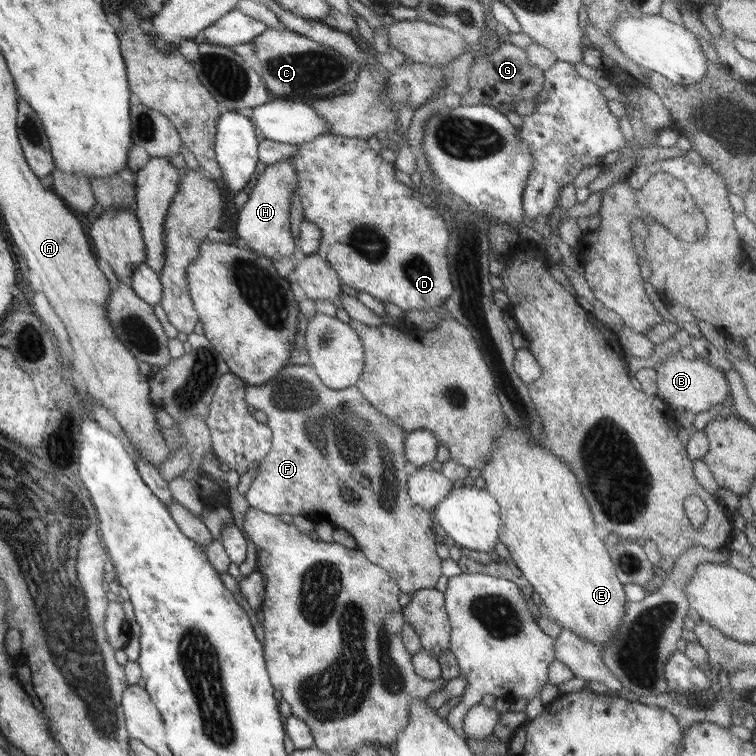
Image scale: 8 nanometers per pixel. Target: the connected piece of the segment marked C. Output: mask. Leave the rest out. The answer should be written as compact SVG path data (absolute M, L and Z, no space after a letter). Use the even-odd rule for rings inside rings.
M266 28L251 44L259 61L259 76L265 88L279 98L307 103L313 99L347 94L354 85L357 69L335 49L307 39L307 37L287 29Z

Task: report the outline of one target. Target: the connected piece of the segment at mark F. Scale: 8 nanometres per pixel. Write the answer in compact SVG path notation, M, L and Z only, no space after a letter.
M285 364L283 368L279 370L279 373L268 382L265 382L265 384L261 386L247 386L244 397L247 405L252 406L255 410L261 410L261 412L265 414L267 417L266 425L272 432L270 450L259 462L257 475L255 475L255 478L251 481L247 492L243 494L243 498L248 506L260 510L265 514L280 516L286 519L299 514L311 520L313 523L319 523L320 521L329 522L333 527L342 528L345 532L348 532L356 542L355 548L361 551L369 562L385 570L393 579L393 582L396 582L396 586L401 593L411 596L411 594L417 590L434 588L437 578L441 576L441 560L437 557L437 553L435 553L436 542L433 540L434 530L431 529L431 512L427 512L427 510L423 510L423 508L419 508L419 506L413 504L407 494L406 482L408 474L412 471L409 469L409 465L404 456L405 432L402 428L390 422L385 415L375 410L371 404L368 404L367 399L359 393L359 390L357 390L355 386L345 388L344 390L330 390L326 388L318 380L310 364Z

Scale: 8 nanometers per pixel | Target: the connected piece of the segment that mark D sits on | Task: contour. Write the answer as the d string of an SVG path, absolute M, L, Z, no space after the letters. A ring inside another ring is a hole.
M327 132L327 134L323 133L309 142L300 144L299 149L291 156L293 170L297 174L297 190L295 196L300 201L304 220L313 222L321 230L321 241L319 241L319 249L317 249L316 254L335 270L335 274L341 278L343 284L354 288L356 291L366 292L382 303L391 302L391 304L399 307L402 312L409 310L435 310L442 306L444 300L452 293L447 260L447 247L449 246L450 233L448 216L437 215L431 206L425 206L421 202L420 189L418 187L411 188L397 181L393 174L394 165L385 161L379 153L369 149L365 141L365 139L347 138L346 136L334 135Z

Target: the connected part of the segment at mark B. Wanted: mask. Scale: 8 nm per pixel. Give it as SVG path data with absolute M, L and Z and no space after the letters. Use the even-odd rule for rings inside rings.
M680 354L667 359L665 363L661 363L659 368L655 368L657 378L656 402L661 406L666 405L669 409L691 410L694 414L705 412L711 406L716 406L719 401L723 401L729 397L729 387L727 382L723 382L719 374L715 374L713 370L707 370L707 364L696 358L694 361L683 358Z

